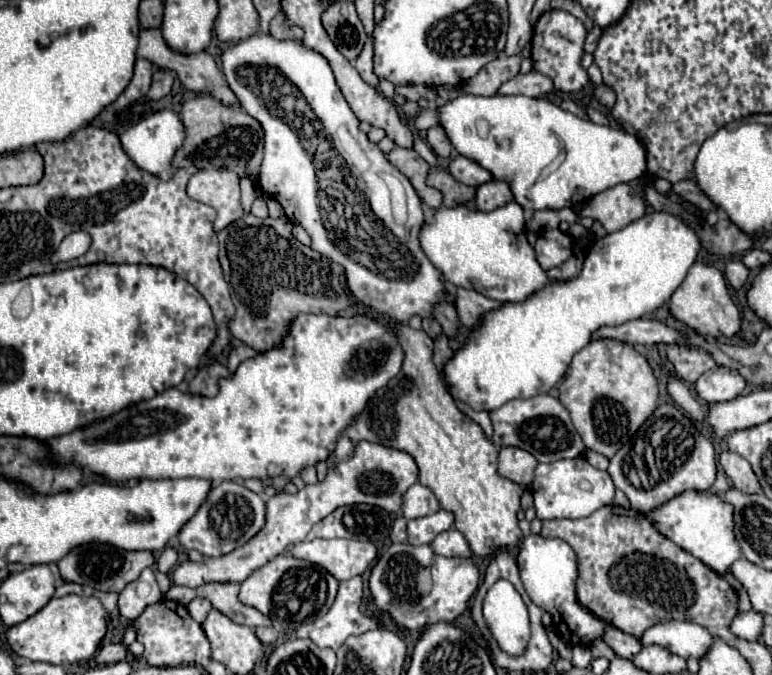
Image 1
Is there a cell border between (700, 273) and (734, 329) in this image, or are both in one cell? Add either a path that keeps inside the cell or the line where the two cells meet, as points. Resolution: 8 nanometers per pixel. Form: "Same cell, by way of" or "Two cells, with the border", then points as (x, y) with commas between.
Same cell, by way of (700, 294)

